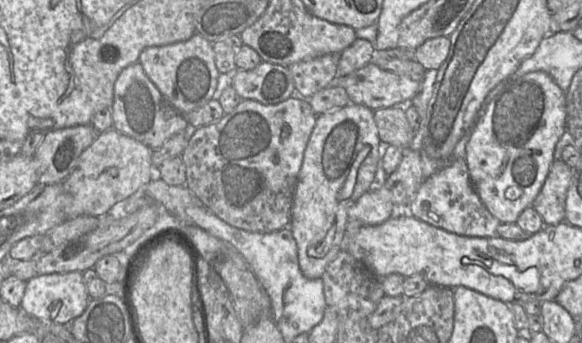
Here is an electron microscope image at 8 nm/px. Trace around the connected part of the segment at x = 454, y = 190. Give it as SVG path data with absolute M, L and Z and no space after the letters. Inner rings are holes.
M464 158L454 159L449 165L424 179L409 205L411 214L435 227L469 237L494 237L501 223L483 204L471 181Z

